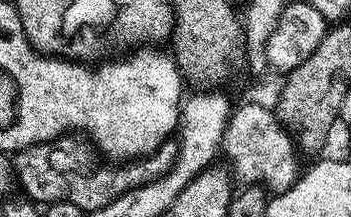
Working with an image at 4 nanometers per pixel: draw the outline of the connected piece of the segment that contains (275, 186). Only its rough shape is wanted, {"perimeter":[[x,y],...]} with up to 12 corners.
{"perimeter":[[269,105],[233,111],[225,161],[283,194],[298,178],[291,131]]}

